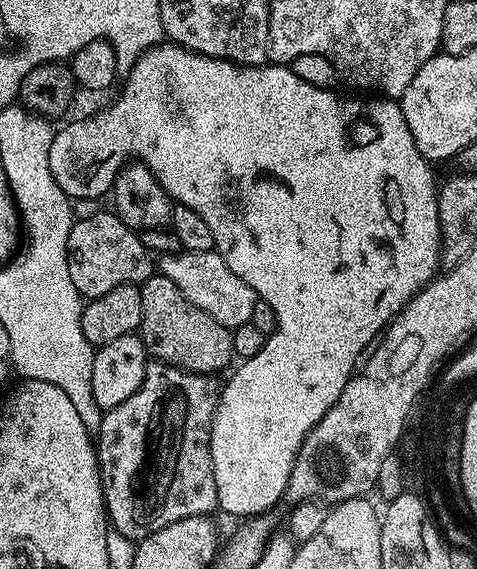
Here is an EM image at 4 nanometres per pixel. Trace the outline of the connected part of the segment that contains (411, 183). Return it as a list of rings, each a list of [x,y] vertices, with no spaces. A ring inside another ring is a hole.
[[[160,42],[143,52],[141,58],[137,58],[124,80],[127,81],[123,84],[123,93],[108,108],[101,109],[92,120],[79,120],[76,124],[67,124],[56,131],[53,146],[49,146],[49,170],[53,170],[57,186],[61,186],[61,190],[65,190],[65,194],[72,201],[79,202],[95,200],[98,196],[106,197],[124,164],[138,162],[145,165],[155,175],[157,182],[161,182],[161,186],[170,194],[175,204],[184,204],[189,206],[189,210],[197,210],[197,214],[201,214],[213,234],[215,251],[221,258],[225,258],[225,266],[229,266],[229,270],[233,270],[233,274],[237,274],[237,278],[241,278],[245,286],[254,290],[258,299],[273,306],[275,331],[264,339],[257,354],[238,365],[240,368],[228,378],[227,384],[225,380],[211,423],[211,457],[213,478],[217,478],[219,508],[231,516],[239,516],[238,518],[261,516],[270,513],[270,508],[279,499],[282,501],[286,497],[289,474],[293,474],[293,466],[303,439],[307,437],[309,430],[313,430],[313,426],[317,426],[317,422],[321,422],[321,418],[325,418],[333,402],[341,398],[341,390],[345,390],[345,386],[355,375],[357,365],[368,351],[369,345],[426,284],[436,279],[440,271],[443,243],[439,221],[439,194],[437,182],[435,184],[435,172],[431,169],[434,167],[432,161],[426,160],[421,150],[417,150],[417,142],[413,142],[413,134],[409,134],[409,122],[405,122],[402,103],[383,98],[383,108],[375,112],[375,128],[359,128],[359,116],[355,116],[359,108],[355,108],[355,98],[343,101],[341,97],[334,96],[336,93],[330,88],[309,86],[309,82],[301,82],[301,78],[297,78],[297,74],[293,74],[290,67],[282,64],[268,62],[260,64],[258,68],[249,68],[228,60],[190,52],[180,44]],[[379,136],[383,136],[383,148],[375,148],[375,144],[379,144]]]

